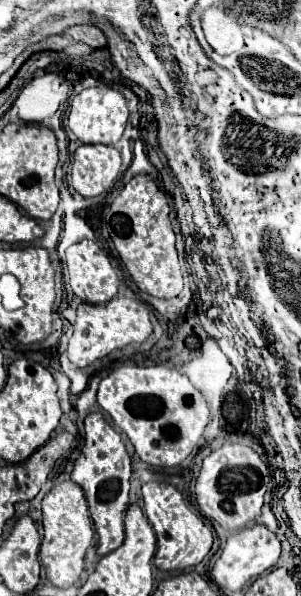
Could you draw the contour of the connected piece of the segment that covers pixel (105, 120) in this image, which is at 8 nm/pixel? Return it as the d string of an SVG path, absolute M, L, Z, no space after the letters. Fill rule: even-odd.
M100 85L100 87L90 87L84 89L82 93L78 93L72 103L70 103L70 115L68 115L68 125L72 129L72 133L82 141L82 143L108 143L114 145L128 123L130 111L126 105L126 97L118 91L114 91L108 85Z

